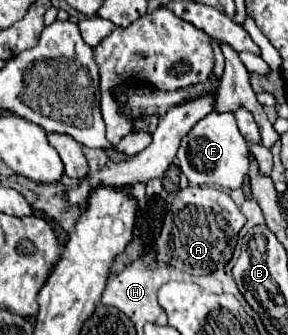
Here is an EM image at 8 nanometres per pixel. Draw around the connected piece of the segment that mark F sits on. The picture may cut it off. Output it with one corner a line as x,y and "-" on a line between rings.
209,113
205,119
201,119
189,131
189,135
181,139
177,161
191,185
219,185
225,191
241,189
243,179
249,173
249,151
247,141
237,129
233,113

